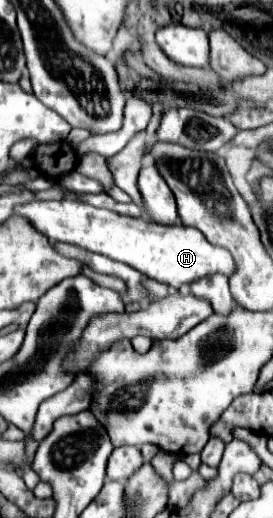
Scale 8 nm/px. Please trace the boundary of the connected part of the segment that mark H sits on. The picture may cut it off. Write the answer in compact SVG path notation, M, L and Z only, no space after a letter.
M52 200L52 202L30 202L18 206L16 214L28 218L36 230L48 236L50 242L68 242L90 252L108 256L110 260L120 260L148 278L160 280L172 288L182 284L192 284L198 278L210 274L234 272L234 260L224 248L212 246L204 234L190 226L164 226L156 222L146 222L144 218L120 216L110 210L100 210L84 202L74 200Z

